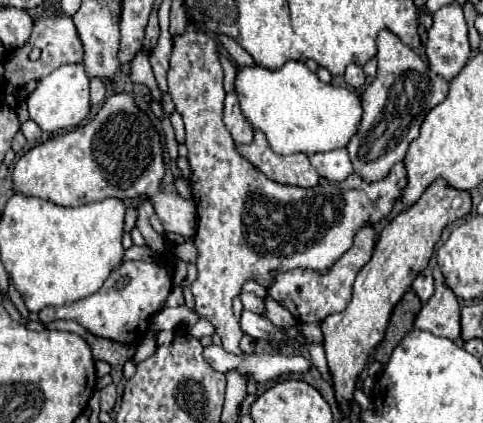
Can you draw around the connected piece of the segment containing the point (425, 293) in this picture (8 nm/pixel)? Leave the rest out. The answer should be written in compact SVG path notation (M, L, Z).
M419 274L413 282L413 290L417 292L417 296L421 298L421 302L427 302L433 292L435 292L435 280L431 274Z

